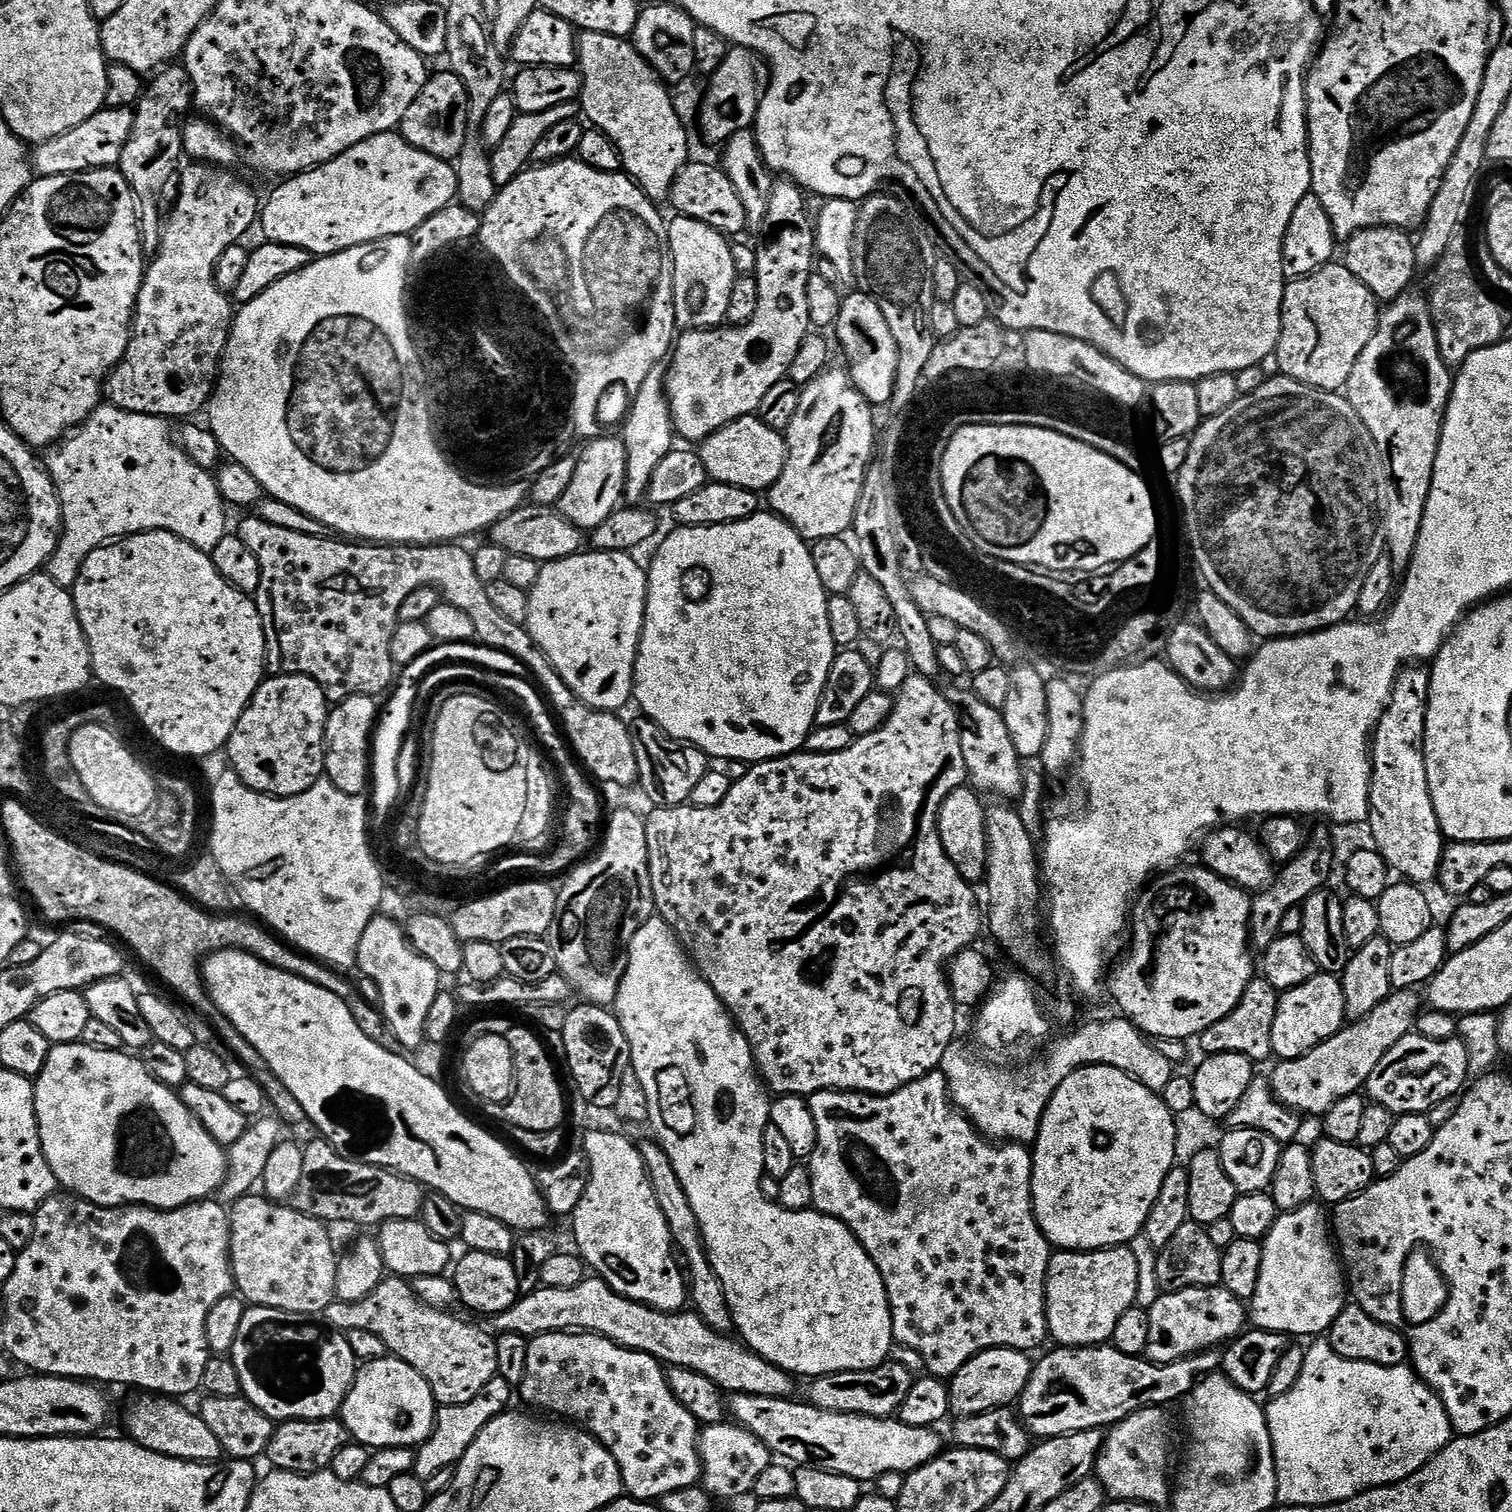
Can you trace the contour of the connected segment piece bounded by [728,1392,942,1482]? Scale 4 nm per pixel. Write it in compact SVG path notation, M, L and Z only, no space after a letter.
M741 1392L733 1393L729 1400L728 1410L731 1417L741 1427L750 1429L777 1457L798 1466L815 1464L861 1482L872 1480L875 1476L884 1476L887 1472L907 1474L936 1459L942 1451L939 1431L936 1428L906 1426L899 1418L826 1411L807 1402L794 1402L795 1400L787 1397L744 1395Z

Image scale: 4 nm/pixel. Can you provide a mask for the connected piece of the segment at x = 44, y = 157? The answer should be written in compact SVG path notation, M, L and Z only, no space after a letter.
M105 106L98 114L94 114L94 118L86 118L82 126L74 126L74 130L58 134L58 138L50 138L45 144L35 145L30 156L35 175L61 176L71 172L89 172L92 168L116 168L132 133L135 117L136 113L131 108Z

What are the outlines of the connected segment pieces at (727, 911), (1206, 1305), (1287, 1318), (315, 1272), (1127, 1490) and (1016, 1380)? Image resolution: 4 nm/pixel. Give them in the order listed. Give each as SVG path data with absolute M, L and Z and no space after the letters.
M919 674L909 675L908 680L898 689L892 705L892 713L888 715L884 725L870 734L853 739L852 744L846 750L838 750L834 754L818 754L801 750L793 752L790 756L780 756L777 760L761 760L749 767L746 775L739 777L733 783L730 794L726 794L723 802L718 806L709 808L694 808L681 806L679 808L653 807L652 813L647 813L644 825L646 826L646 842L648 843L648 869L650 870L650 882L652 883L652 901L656 903L656 912L659 919L666 921L672 927L674 934L679 938L680 945L688 953L691 961L696 966L696 971L704 977L704 980L718 994L718 998L728 1007L732 1013L739 1029L747 1038L748 1044L752 1047L752 1057L756 1060L756 1067L765 1085L773 1093L782 1096L810 1097L816 1092L830 1092L843 1090L845 1092L868 1092L872 1096L885 1096L896 1092L902 1086L922 1078L927 1072L934 1072L939 1069L940 1063L953 1047L956 1036L956 1012L958 1005L952 999L952 990L949 984L949 973L946 969L957 955L964 949L971 949L976 944L976 935L982 932L982 908L976 905L976 896L972 893L973 885L965 880L950 862L946 850L940 841L940 831L936 825L936 819L940 813L940 806L944 799L954 790L965 787L969 779L966 770L966 762L962 758L962 742L960 741L960 718L952 703L948 701L947 695L935 688L936 685L931 679Z
M1222 1286L1187 1288L1181 1292L1160 1294L1152 1308L1148 1309L1148 1317L1150 1342L1147 1359L1153 1364L1169 1364L1184 1356L1194 1356L1235 1340L1246 1328L1246 1304Z
M1313 1202L1296 1211L1281 1213L1263 1239L1262 1271L1259 1274L1258 1287L1251 1298L1248 1312L1251 1325L1255 1329L1278 1332L1285 1336L1294 1334L1312 1338L1327 1333L1341 1310L1347 1307L1346 1274L1337 1249L1332 1243L1328 1214L1325 1214L1323 1210L1326 1211L1319 1203Z
M249 1194L230 1208L232 1222L232 1278L237 1293L257 1308L277 1308L283 1312L323 1314L336 1300L338 1251L323 1219L307 1216L287 1203L276 1203L264 1194Z
M1160 1406L1143 1408L1130 1414L1120 1423L1111 1425L1110 1431L1105 1435L1104 1445L1100 1447L1100 1455L1096 1457L1094 1475L1112 1500L1136 1500L1139 1504L1150 1504L1156 1510L1160 1510L1163 1504L1165 1507L1169 1503L1168 1420L1164 1417L1164 1412L1165 1409Z
M991 1348L979 1352L970 1362L966 1362L956 1373L951 1376L948 1384L948 1397L950 1398L950 1412L953 1417L973 1416L986 1414L986 1410L1006 1408L1015 1405L1028 1385L1028 1379L1034 1367L1034 1360L1029 1353L1019 1352L1017 1348Z

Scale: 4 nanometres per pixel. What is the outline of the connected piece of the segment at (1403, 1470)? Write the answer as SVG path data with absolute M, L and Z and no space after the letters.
M1316 1338L1307 1345L1302 1372L1294 1386L1266 1404L1272 1453L1276 1463L1276 1503L1287 1506L1340 1504L1358 1493L1387 1484L1397 1484L1438 1455L1452 1439L1452 1420L1425 1380L1411 1367L1378 1366L1342 1358L1327 1339Z

